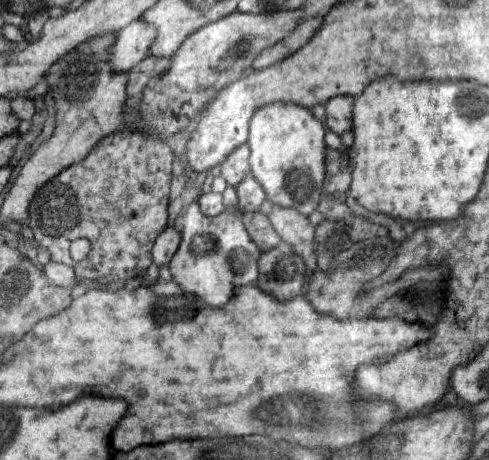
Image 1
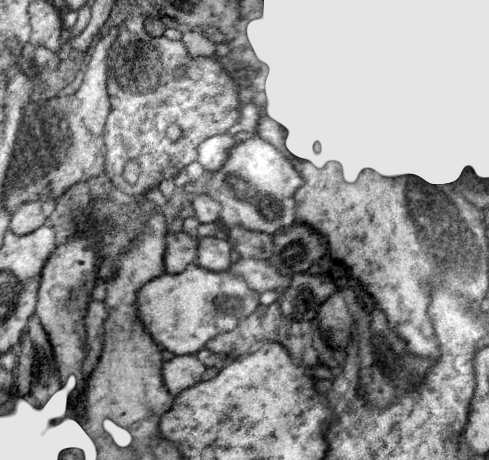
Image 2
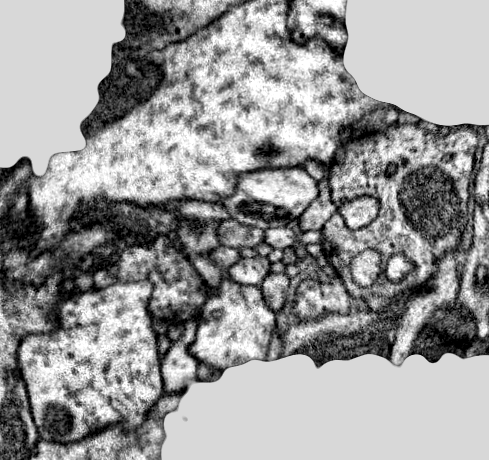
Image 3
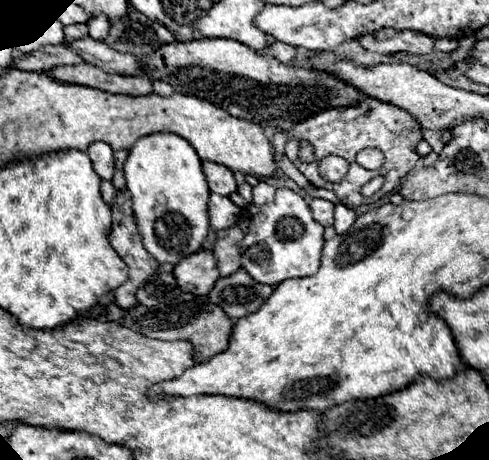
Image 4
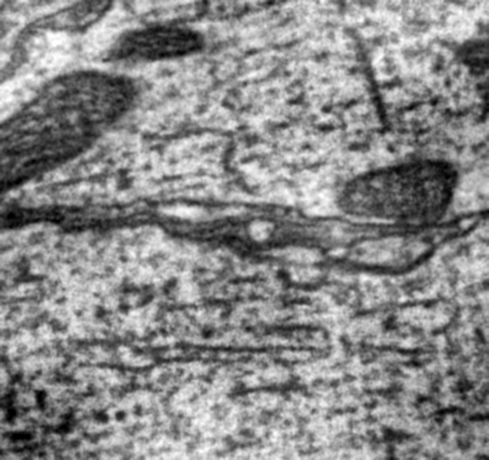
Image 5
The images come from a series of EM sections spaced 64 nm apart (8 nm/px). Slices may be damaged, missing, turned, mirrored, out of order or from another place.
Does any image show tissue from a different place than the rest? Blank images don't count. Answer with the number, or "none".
5

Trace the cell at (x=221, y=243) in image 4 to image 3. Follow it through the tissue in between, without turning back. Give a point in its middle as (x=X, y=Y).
(x=238, y=235)

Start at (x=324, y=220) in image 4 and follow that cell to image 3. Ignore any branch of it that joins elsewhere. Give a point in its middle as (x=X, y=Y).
(x=312, y=218)

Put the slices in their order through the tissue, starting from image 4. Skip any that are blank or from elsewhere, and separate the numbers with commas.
4, 1, 2, 3

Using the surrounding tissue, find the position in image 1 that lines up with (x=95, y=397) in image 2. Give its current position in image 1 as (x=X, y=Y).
(x=329, y=27)

